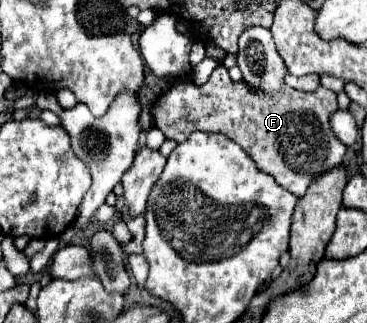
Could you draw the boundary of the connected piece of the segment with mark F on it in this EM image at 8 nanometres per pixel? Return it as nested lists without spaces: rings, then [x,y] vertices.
[[[225,66],[217,68],[215,80],[217,80],[215,88],[209,88],[209,80],[203,86],[195,86],[193,82],[177,82],[171,86],[169,92],[165,92],[155,102],[151,114],[153,114],[155,126],[165,132],[165,138],[183,142],[195,130],[225,134],[235,144],[239,144],[243,148],[243,152],[247,152],[253,158],[253,162],[257,164],[259,170],[273,176],[277,184],[281,184],[285,190],[293,192],[295,196],[303,196],[307,186],[317,176],[321,176],[329,168],[343,162],[345,146],[335,138],[331,124],[329,124],[329,116],[337,110],[337,96],[333,90],[319,86],[315,92],[299,92],[299,90],[293,90],[287,86],[277,96],[267,98],[261,92],[253,92],[245,82],[233,82],[229,78],[229,72]]]

